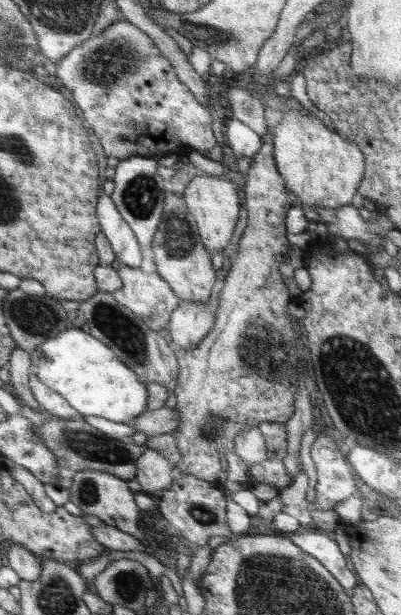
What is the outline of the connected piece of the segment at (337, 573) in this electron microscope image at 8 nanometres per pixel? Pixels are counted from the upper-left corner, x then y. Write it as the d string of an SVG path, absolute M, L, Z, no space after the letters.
M293 533L293 535L289 535L289 540L319 560L325 567L329 567L329 571L333 571L332 575L342 587L345 587L345 590L353 590L357 586L355 575L347 569L345 557L343 557L343 553L339 551L339 547L333 539L329 539L323 533L307 533L307 535Z

